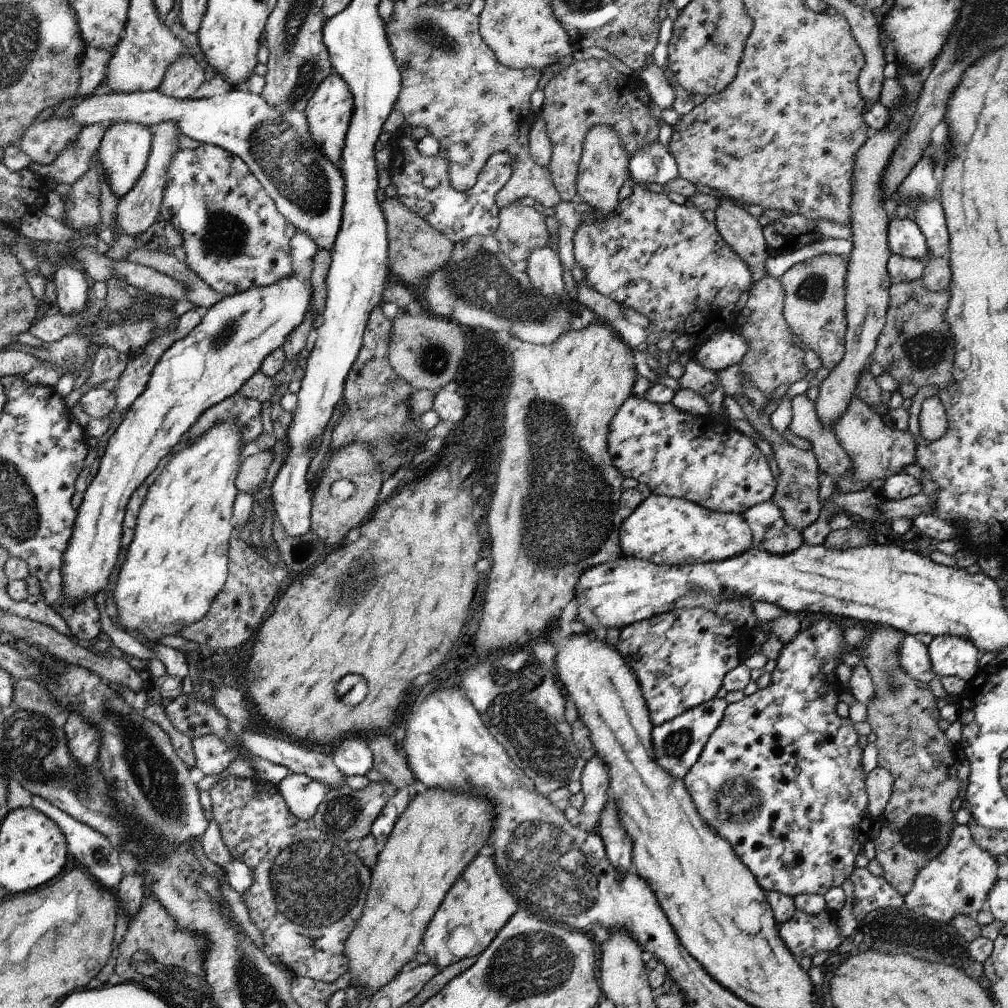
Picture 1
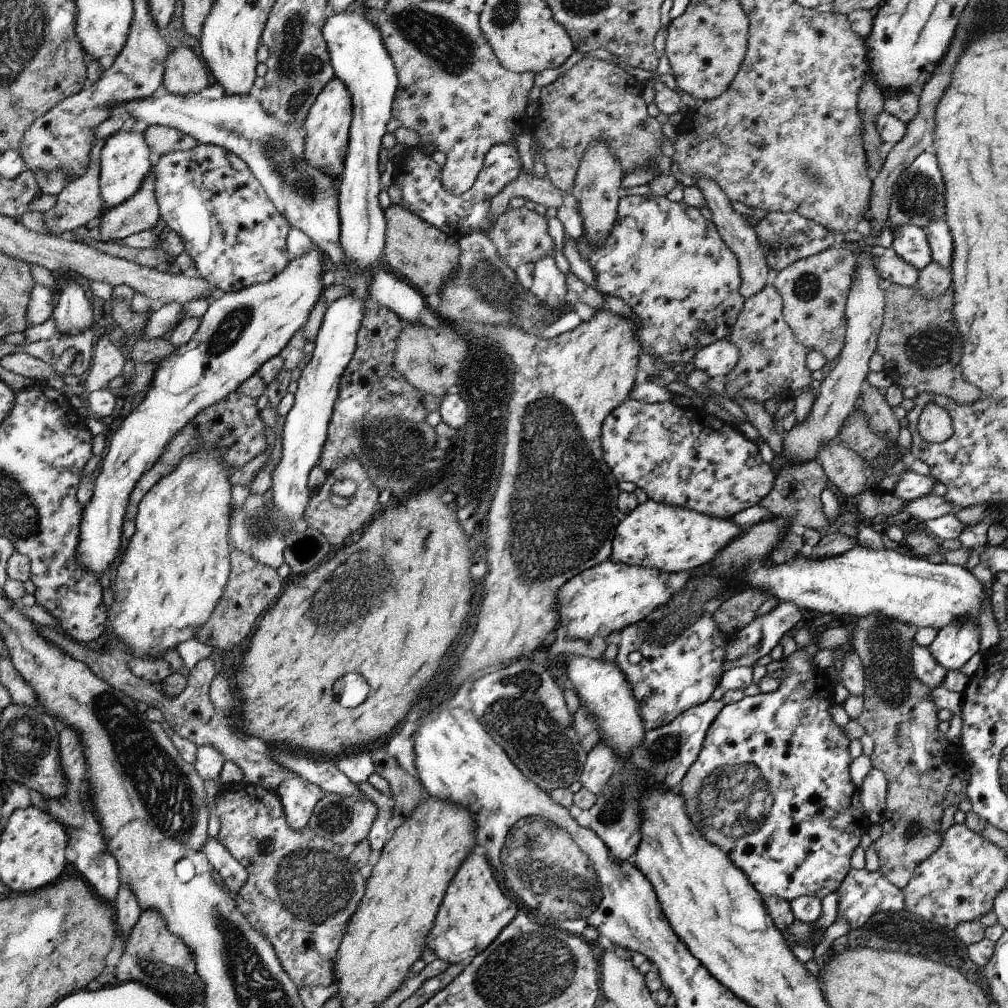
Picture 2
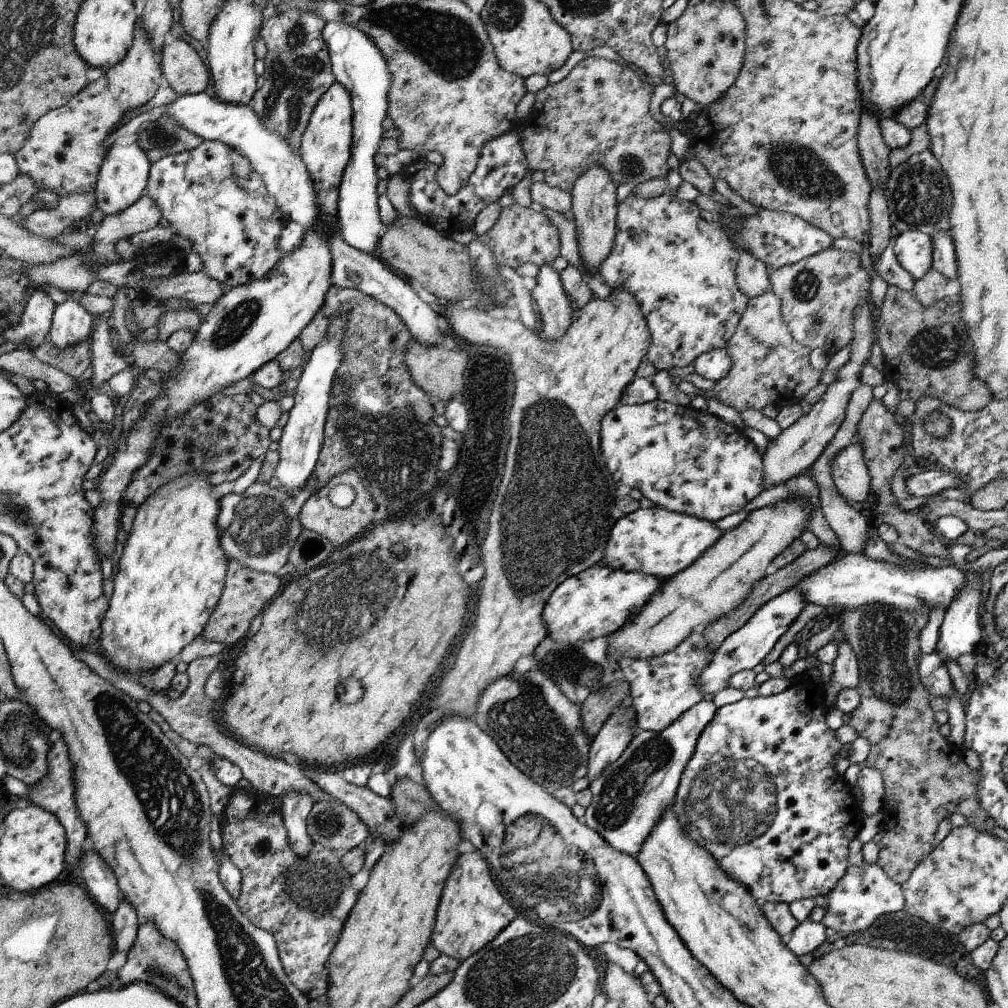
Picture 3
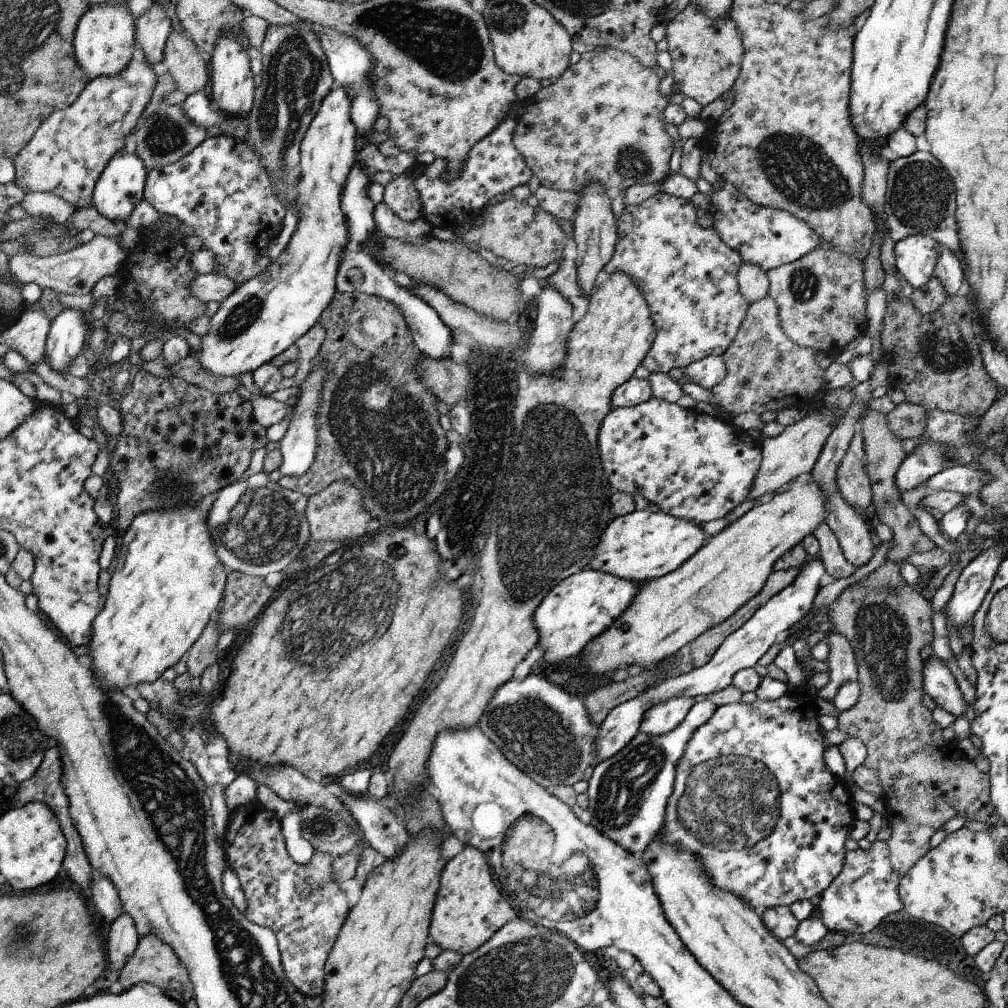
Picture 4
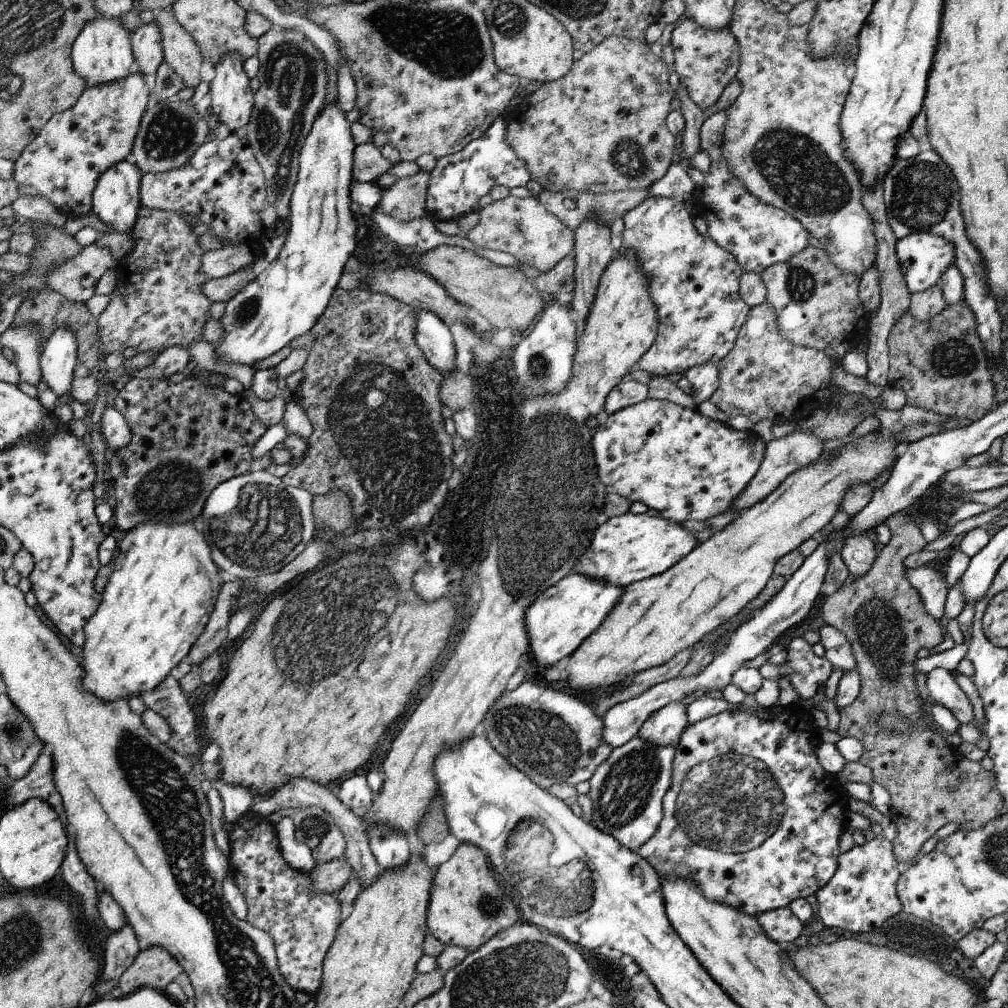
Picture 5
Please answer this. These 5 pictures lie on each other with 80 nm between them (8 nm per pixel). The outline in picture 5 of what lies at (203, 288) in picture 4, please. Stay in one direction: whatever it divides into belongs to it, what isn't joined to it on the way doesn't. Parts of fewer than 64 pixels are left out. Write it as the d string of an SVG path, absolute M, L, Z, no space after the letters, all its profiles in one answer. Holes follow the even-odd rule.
M241 269L240 271L228 274L223 278L214 278L205 283L204 294L210 302L228 302L232 300L242 288L246 288L254 278L257 278L258 271Z

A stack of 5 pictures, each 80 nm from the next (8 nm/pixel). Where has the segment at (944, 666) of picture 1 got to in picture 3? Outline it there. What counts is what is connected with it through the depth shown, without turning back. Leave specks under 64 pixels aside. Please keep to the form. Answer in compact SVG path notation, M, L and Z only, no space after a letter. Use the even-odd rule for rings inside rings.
M967 570L964 574L966 584L957 597L953 598L939 629L939 639L934 652L938 653L944 662L946 657L957 660L962 654L974 653L975 646L981 638L978 610L980 610L980 602L982 602L982 576L972 570Z

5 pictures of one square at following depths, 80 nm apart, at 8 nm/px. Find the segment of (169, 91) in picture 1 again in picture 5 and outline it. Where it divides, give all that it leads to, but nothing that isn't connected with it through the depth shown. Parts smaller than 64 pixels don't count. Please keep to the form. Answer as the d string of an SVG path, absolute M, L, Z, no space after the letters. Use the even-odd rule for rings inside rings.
M168 10L155 11L154 22L162 30L165 62L182 78L186 87L201 84L200 68L203 56L192 36Z

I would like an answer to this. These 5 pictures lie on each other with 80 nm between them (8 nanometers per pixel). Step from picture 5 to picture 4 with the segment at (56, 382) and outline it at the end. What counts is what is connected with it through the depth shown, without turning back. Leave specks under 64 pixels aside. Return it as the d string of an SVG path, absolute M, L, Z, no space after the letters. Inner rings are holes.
M66 307L51 322L42 362L61 375L68 374L72 361L87 347L89 332L83 312Z

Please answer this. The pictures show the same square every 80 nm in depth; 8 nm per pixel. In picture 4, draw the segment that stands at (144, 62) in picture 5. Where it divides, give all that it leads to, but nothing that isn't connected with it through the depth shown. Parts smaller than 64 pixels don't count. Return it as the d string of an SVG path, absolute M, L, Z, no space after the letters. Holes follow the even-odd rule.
M155 2L148 12L138 19L138 44L151 65L164 60L165 44L172 30L166 12Z

